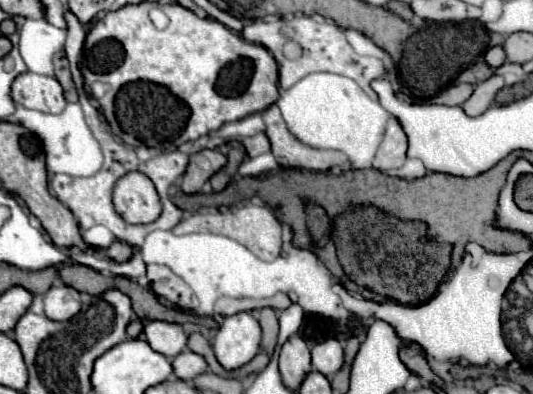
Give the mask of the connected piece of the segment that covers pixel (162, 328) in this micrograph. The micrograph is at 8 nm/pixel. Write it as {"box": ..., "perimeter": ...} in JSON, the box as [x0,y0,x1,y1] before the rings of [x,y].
{"box":[143,320,187,358],"perimeter":[[[147,320],[143,330],[147,342],[155,352],[161,352],[163,356],[171,358],[177,356],[187,348],[187,334],[181,324],[173,322],[161,322],[161,320]]]}

